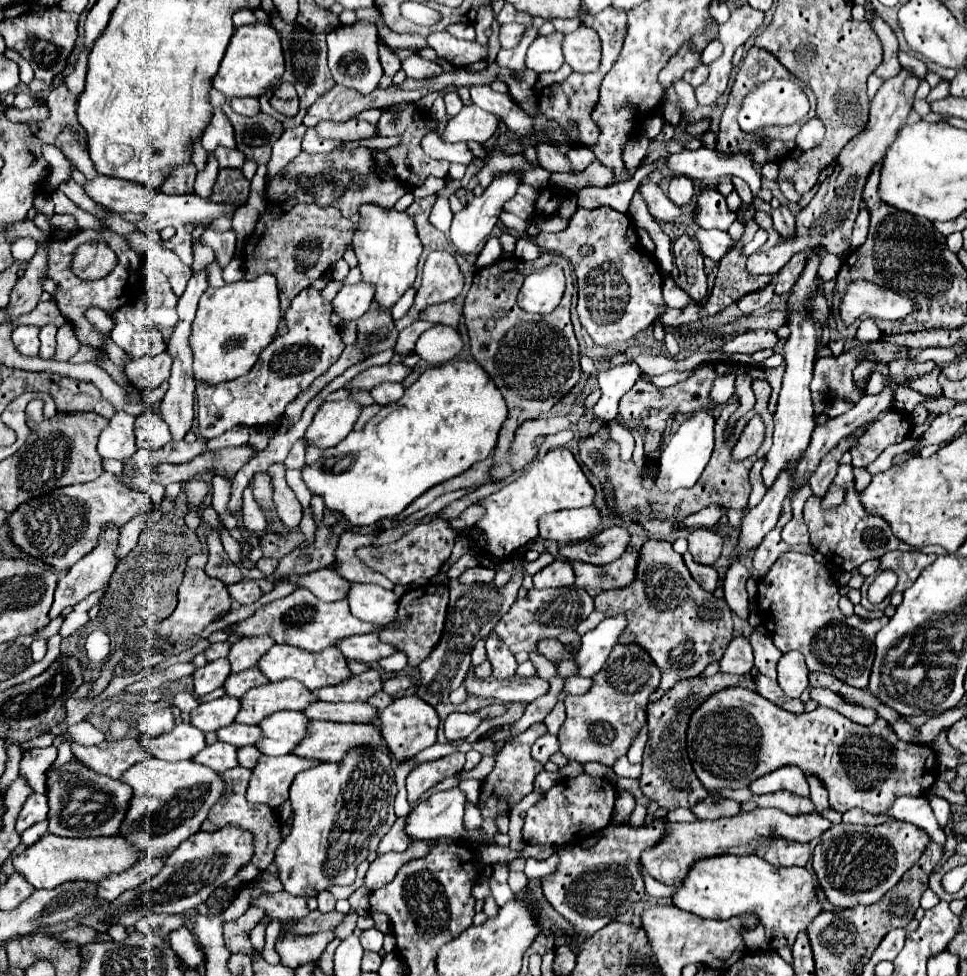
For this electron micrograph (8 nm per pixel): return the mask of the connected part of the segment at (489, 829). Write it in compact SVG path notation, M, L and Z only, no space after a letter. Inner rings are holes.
M536 723L532 725L528 731L516 735L514 739L510 739L496 755L496 765L492 769L492 773L482 781L480 787L480 797L478 797L478 809L482 813L482 831L484 831L484 843L492 845L494 841L490 841L490 837L494 837L498 833L498 825L496 825L496 817L498 815L510 815L510 811L520 803L520 799L524 795L528 795L534 789L534 779L536 775L544 769L542 763L534 761L530 755L530 747L534 745L534 741L546 733L546 725L544 723Z

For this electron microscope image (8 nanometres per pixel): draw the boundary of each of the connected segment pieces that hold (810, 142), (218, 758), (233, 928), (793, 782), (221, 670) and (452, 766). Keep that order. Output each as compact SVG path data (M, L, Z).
M816 117L810 119L806 125L802 125L800 133L796 135L796 149L806 151L816 147L824 139L824 125Z
M220 741L202 749L202 753L198 753L198 757L194 757L192 761L198 761L198 763L210 767L216 773L224 773L226 769L232 769L238 765L236 747L230 743L220 743Z
M254 905L236 921L228 921L224 923L224 941L226 941L226 949L230 953L254 953L248 933L260 923L260 919L264 917L262 909L254 909Z
M784 765L782 769L776 769L774 773L768 773L766 777L758 777L758 781L750 783L748 787L752 793L756 795L764 795L764 793L776 793L780 791L790 791L796 795L804 795L808 797L808 781L802 773L802 769L794 767L794 765Z
M216 659L198 667L194 671L194 691L196 695L206 695L224 685L226 677L230 675L230 663L226 659Z
M454 753L454 755L442 757L438 761L418 765L406 779L408 803L418 801L422 797L422 793L426 793L430 787L440 783L442 779L462 771L462 767L464 767L464 753Z

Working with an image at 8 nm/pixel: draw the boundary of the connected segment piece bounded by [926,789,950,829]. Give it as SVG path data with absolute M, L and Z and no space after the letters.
M932 789L926 791L926 799L930 801L930 807L932 807L932 811L934 811L934 817L938 819L940 827L944 829L944 827L946 827L946 821L948 821L948 815L950 815L950 805L948 805L948 801L946 801L944 797L936 795Z

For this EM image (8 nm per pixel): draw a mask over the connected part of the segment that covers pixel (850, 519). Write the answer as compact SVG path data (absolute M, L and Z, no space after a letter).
M840 465L838 473L834 477L834 485L840 485L848 491L846 499L842 505L838 505L836 509L830 511L822 511L818 497L810 497L804 505L804 523L808 525L810 531L810 539L812 539L812 547L816 551L820 551L828 563L832 563L834 567L842 569L842 571L852 571L856 567L860 567L864 561L868 559L878 559L882 557L886 551L894 551L894 549L902 549L902 551L910 551L914 547L898 541L892 531L890 525L886 525L884 519L880 517L872 517L870 513L864 511L862 503L860 503L860 495L854 491L854 473L852 473L852 465Z

